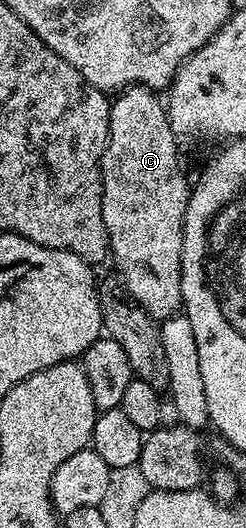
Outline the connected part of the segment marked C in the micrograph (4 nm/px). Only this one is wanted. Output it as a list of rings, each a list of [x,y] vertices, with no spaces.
[[[129,85],[110,102],[108,143],[102,156],[102,214],[110,238],[109,256],[114,257],[117,276],[131,297],[150,317],[165,319],[182,309],[182,228],[192,188],[178,162],[179,138],[169,123],[167,106],[153,89]]]

